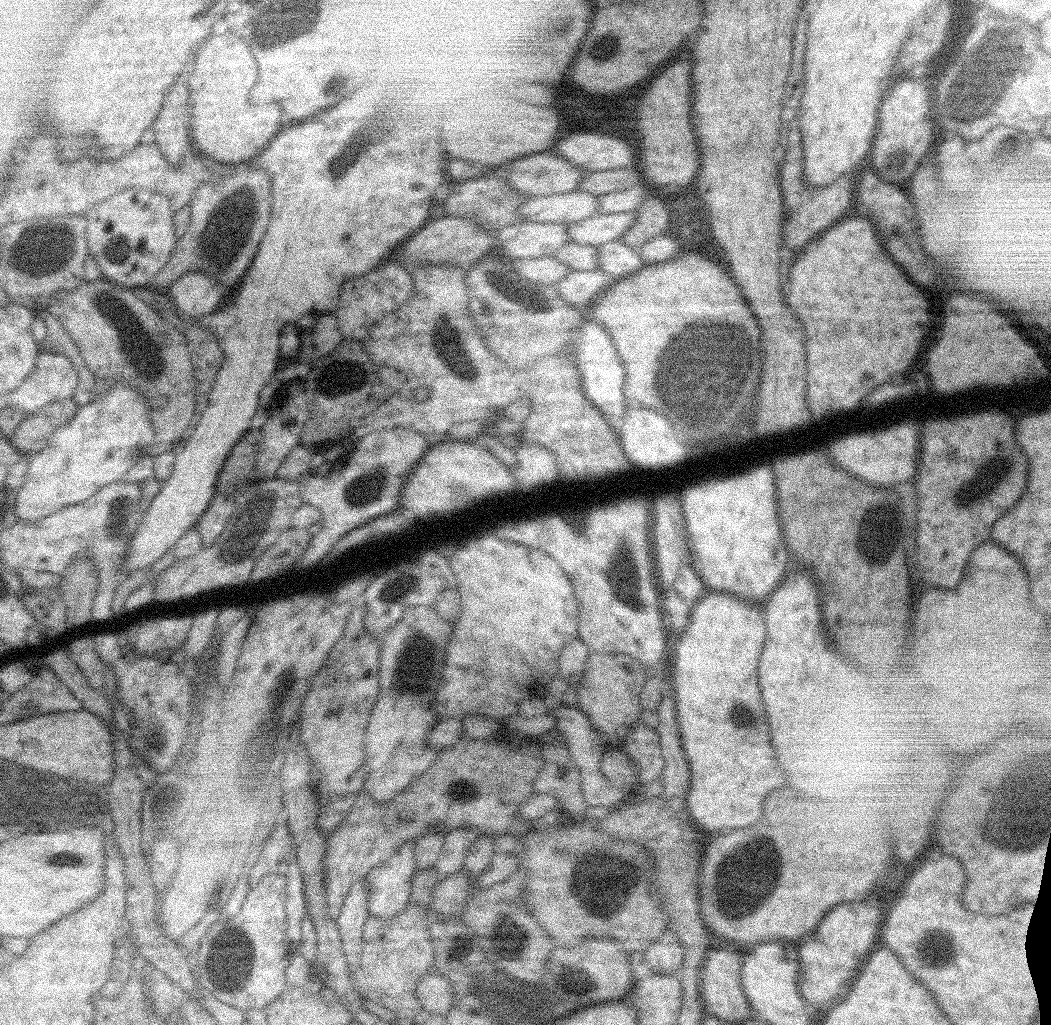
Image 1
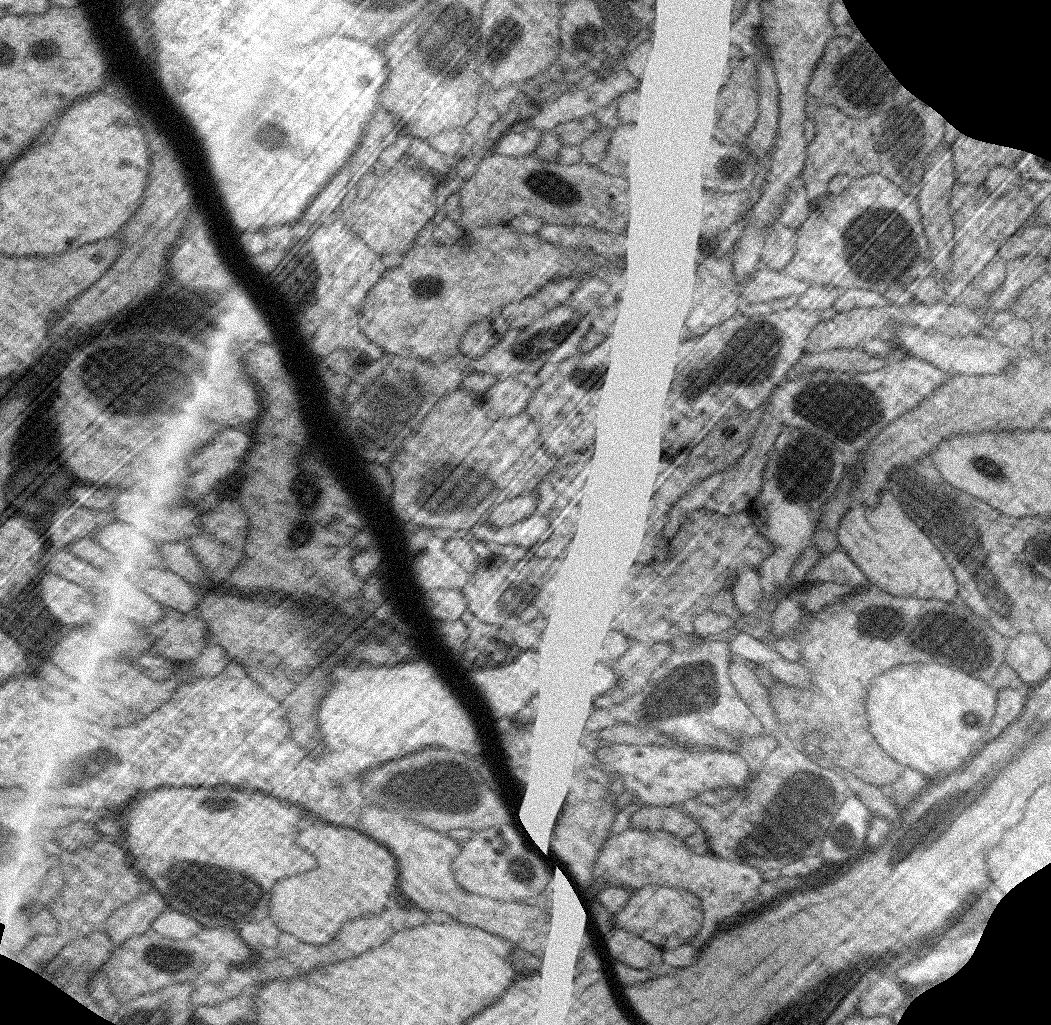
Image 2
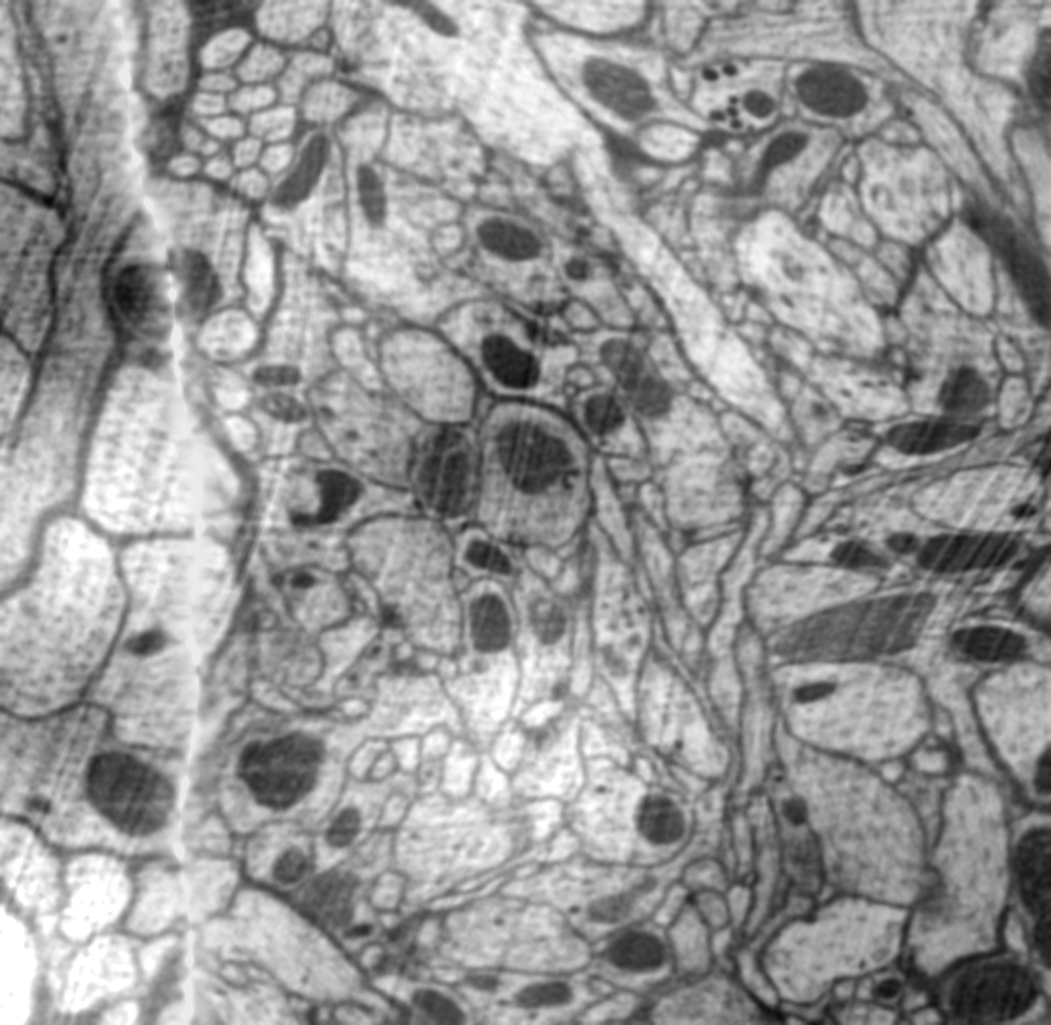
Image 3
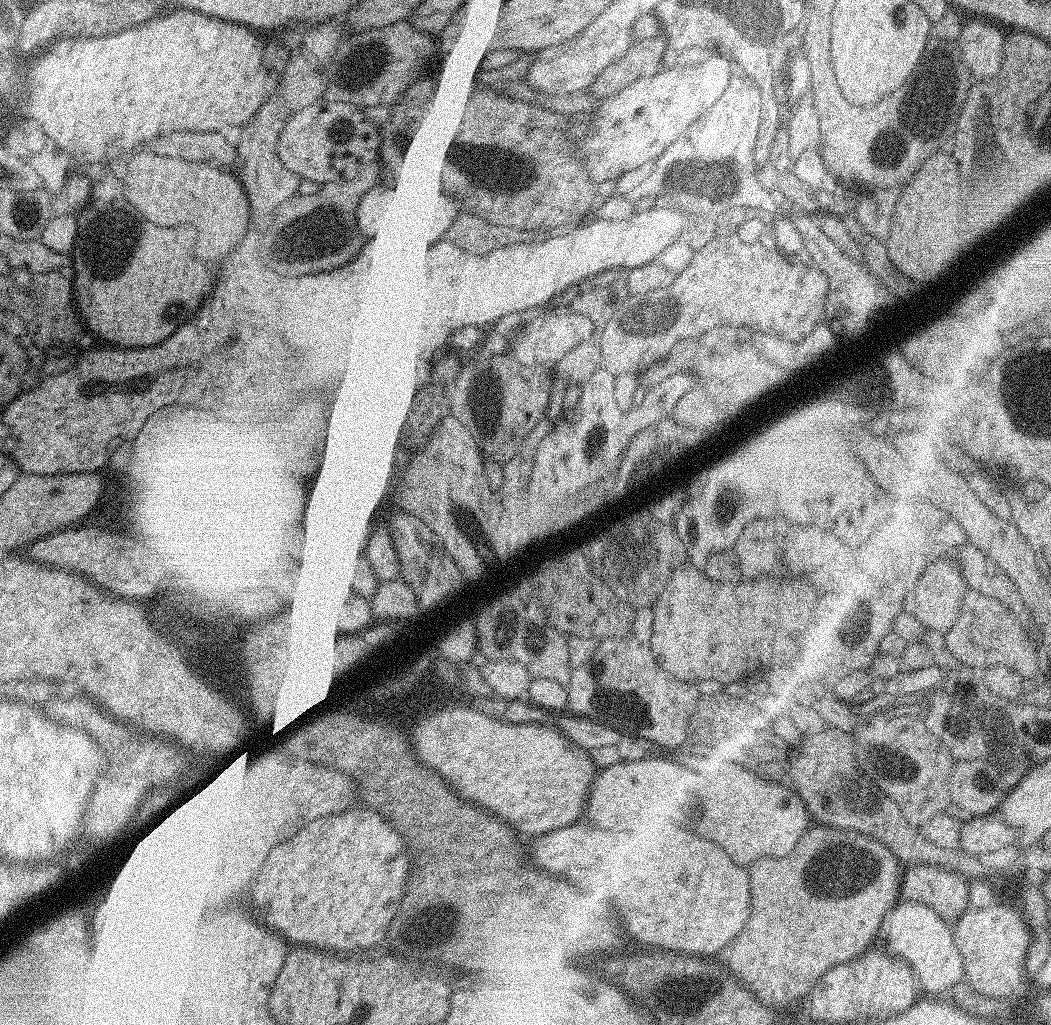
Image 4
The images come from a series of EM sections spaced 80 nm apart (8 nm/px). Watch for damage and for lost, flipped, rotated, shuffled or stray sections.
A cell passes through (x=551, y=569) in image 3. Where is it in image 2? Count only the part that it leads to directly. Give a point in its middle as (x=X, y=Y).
(x=508, y=396)

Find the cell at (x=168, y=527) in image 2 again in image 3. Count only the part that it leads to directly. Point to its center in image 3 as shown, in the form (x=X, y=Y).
(x=251, y=183)

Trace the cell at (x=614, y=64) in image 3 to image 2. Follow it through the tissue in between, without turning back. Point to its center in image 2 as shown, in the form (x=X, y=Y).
(x=440, y=788)

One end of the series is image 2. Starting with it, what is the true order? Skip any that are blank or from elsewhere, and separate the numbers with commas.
2, 4, 1, 3

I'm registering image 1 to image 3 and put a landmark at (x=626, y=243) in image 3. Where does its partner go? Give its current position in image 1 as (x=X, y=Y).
(x=246, y=396)

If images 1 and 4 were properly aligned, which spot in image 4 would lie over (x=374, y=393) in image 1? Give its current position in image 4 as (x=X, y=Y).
(x=502, y=444)

